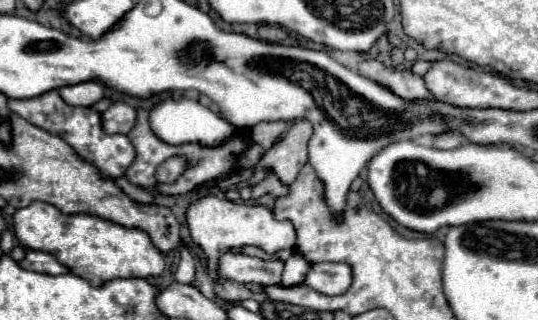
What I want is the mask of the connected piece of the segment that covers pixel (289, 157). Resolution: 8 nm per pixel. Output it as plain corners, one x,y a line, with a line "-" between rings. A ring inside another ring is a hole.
294,122
286,136
282,136
260,160
256,166
244,170
239,174
227,176
217,186
226,188
241,182
246,182
256,172
272,169
276,176
280,178
282,184
292,184
300,172
300,168
308,162
306,156
306,146
312,136
312,126
310,122

